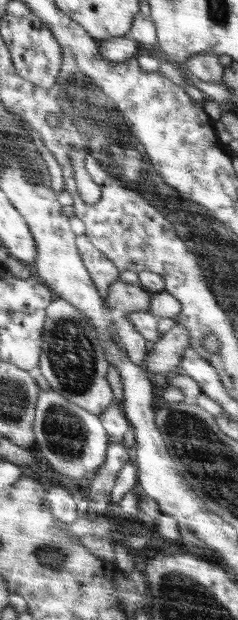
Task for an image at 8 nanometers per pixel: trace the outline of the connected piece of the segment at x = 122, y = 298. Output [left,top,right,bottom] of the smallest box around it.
[105,281,152,314]

